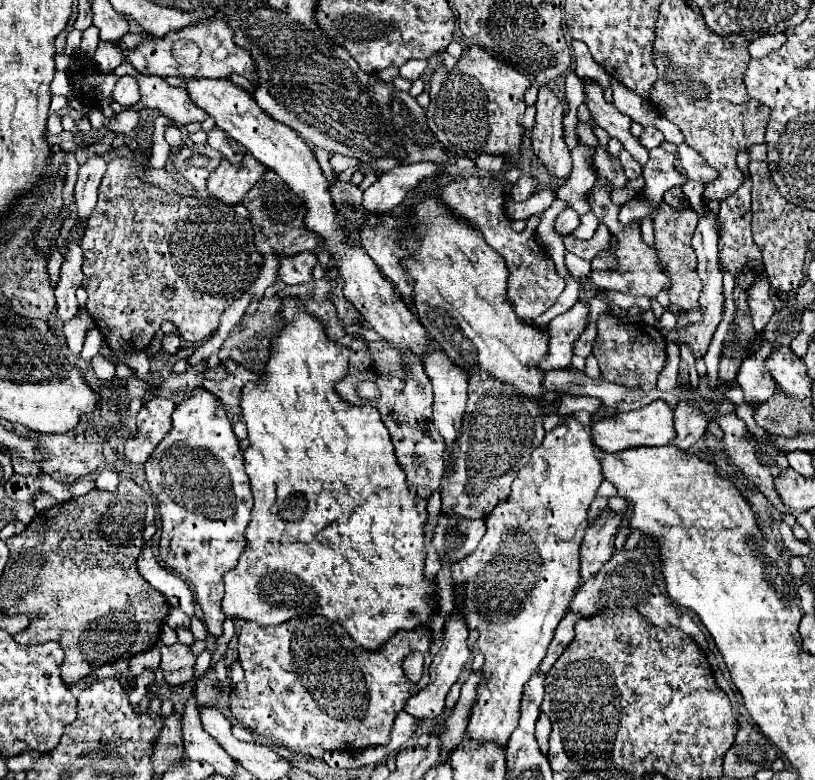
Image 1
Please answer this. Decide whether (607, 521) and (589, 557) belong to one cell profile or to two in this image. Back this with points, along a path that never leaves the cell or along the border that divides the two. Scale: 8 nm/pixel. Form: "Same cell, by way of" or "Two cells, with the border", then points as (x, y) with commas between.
Same cell, by way of (598, 553)

